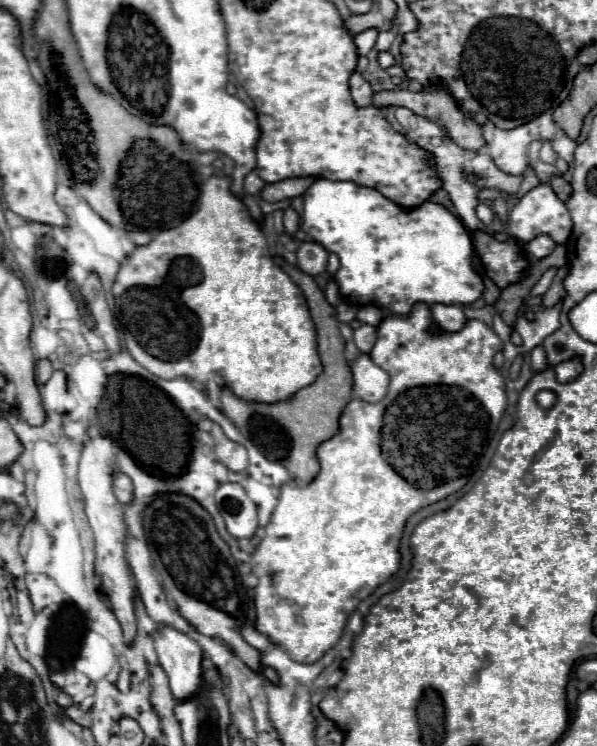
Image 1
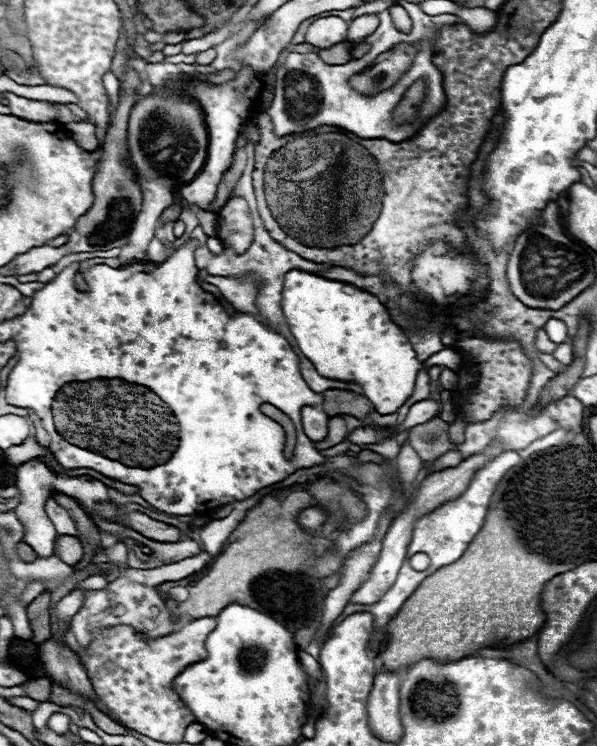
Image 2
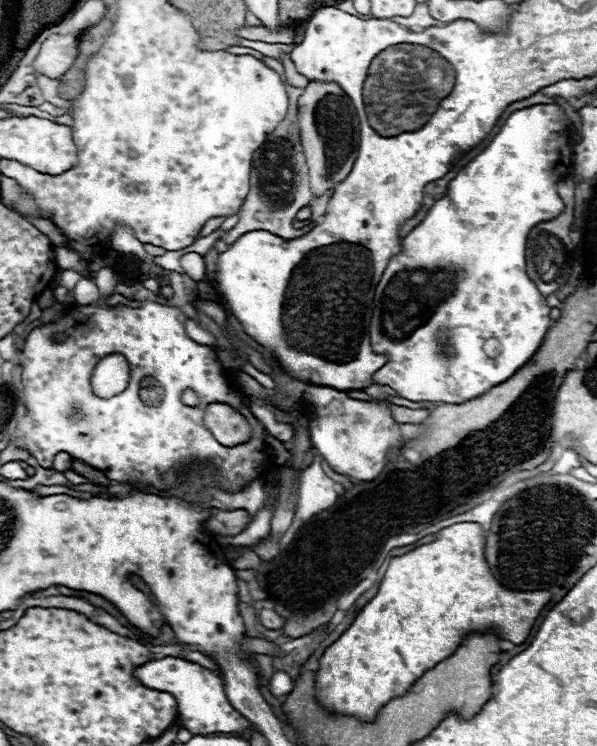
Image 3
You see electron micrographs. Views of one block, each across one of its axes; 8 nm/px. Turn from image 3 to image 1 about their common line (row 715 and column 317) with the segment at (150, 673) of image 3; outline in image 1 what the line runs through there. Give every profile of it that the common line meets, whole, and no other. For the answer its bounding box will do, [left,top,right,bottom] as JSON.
[302,178,484,314]

